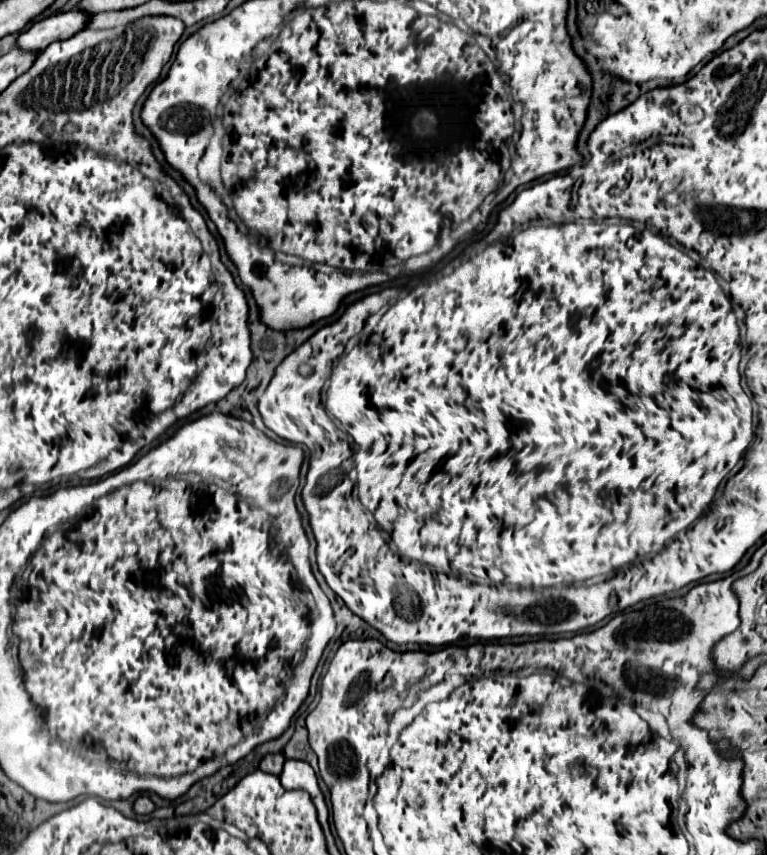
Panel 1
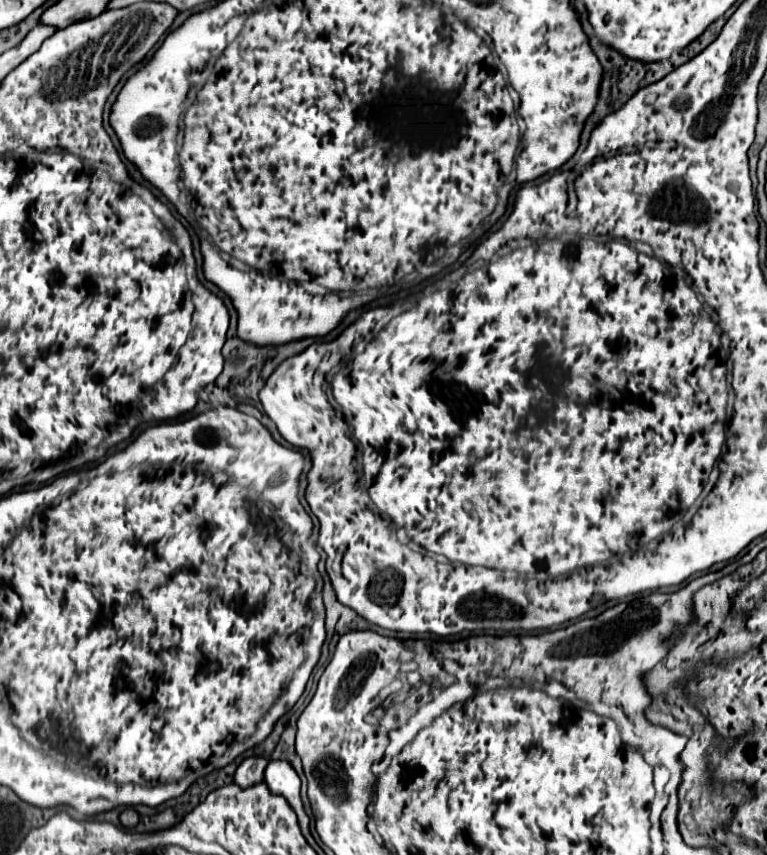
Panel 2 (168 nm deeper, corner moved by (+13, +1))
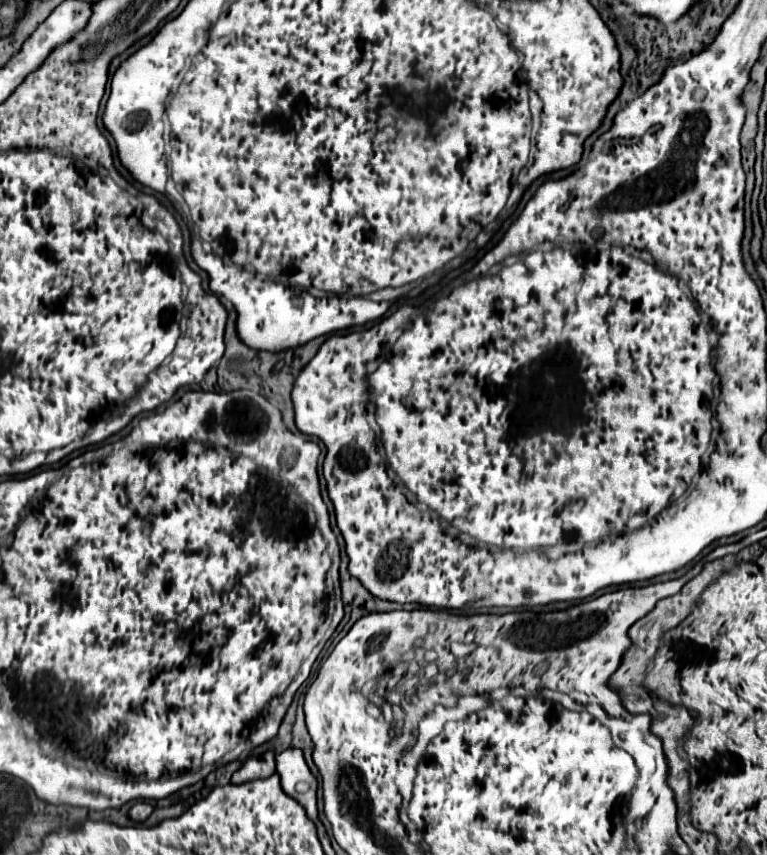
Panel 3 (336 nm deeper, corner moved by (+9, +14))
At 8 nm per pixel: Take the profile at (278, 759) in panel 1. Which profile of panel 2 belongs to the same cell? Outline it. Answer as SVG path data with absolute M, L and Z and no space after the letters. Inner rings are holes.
M247 757L235 771L235 783L241 787L249 787L263 781L263 771L267 767L265 757Z

